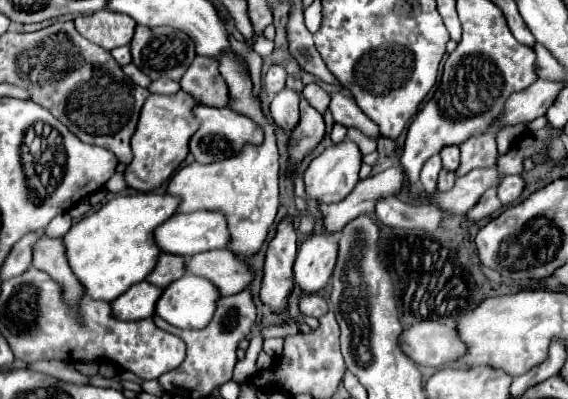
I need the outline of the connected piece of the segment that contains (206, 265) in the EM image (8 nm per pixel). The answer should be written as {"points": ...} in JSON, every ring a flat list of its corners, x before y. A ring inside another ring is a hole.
{"points":[[228,249,204,251,186,259,186,273,206,277,216,285,220,295,234,295,248,287,252,281,252,271,242,265]]}

